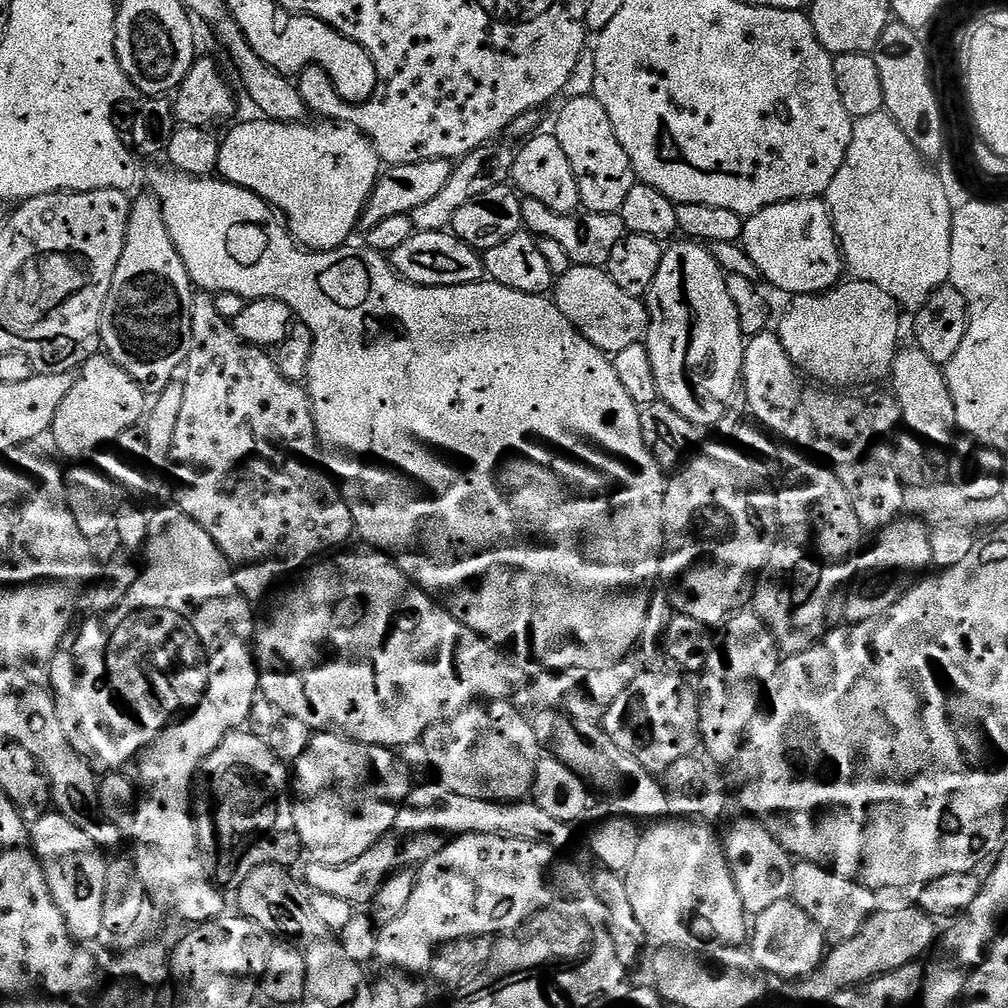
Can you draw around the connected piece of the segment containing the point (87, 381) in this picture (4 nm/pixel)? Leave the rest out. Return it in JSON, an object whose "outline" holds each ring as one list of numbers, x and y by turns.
{"outline":[[107,354,92,356,86,363,80,365,78,375,70,386,70,394,62,398,62,406,58,406,58,414,54,414,50,439,56,443,56,448,64,456,84,456,111,445,129,426,141,423,146,415,146,389,130,374,118,365]]}

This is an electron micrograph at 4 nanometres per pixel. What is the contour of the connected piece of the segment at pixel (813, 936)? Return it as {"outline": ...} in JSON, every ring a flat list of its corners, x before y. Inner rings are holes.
{"outline":[[789,898,774,902,774,906,762,910,762,914,755,917,750,928,750,951,754,962,762,966,765,974,772,978,781,976,784,982,791,982,801,976,809,976,824,961,826,941,822,930,810,922,806,910]]}

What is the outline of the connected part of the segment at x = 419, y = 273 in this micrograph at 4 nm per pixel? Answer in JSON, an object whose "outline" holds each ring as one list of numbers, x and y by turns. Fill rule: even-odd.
{"outline":[[415,231,408,240,390,253,393,271,414,285,445,288,452,285,479,283,485,277,481,253,462,242,451,231]]}

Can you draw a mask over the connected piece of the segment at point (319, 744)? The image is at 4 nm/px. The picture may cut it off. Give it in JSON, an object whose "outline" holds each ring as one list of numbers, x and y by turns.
{"outline":[[317,731,306,754,294,765,292,805,304,852,326,866,342,866,362,858,394,826,394,818,413,787,412,769,393,749,361,744,338,732]]}

